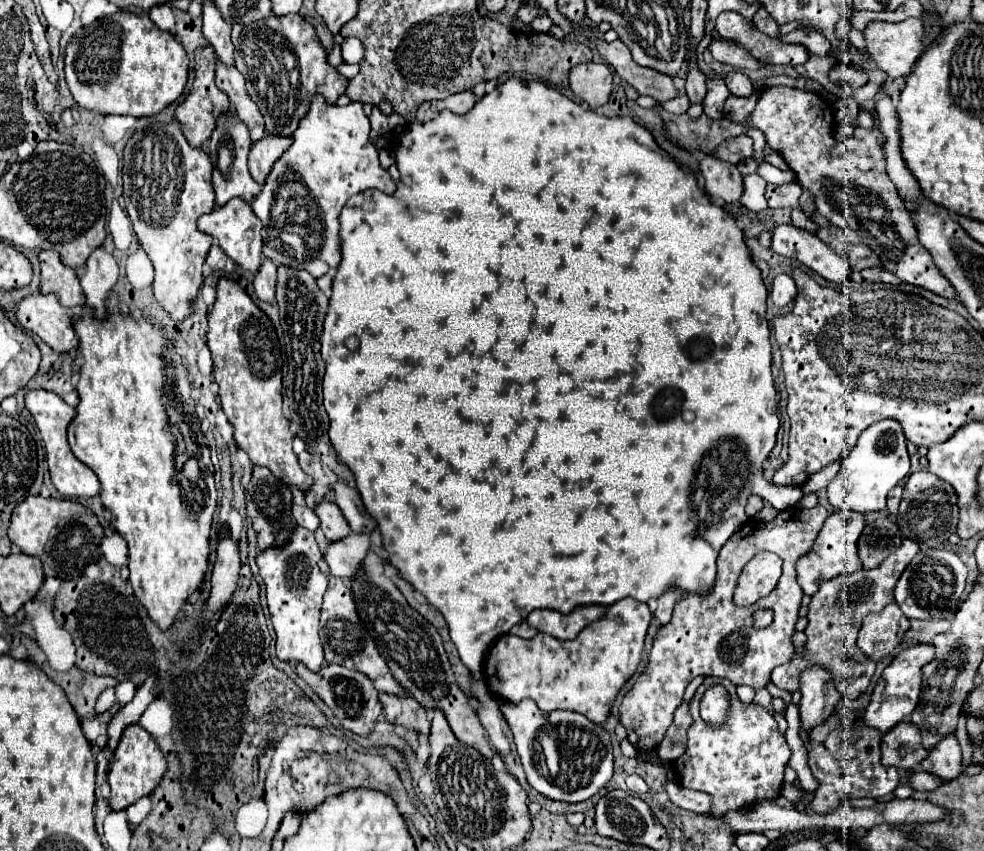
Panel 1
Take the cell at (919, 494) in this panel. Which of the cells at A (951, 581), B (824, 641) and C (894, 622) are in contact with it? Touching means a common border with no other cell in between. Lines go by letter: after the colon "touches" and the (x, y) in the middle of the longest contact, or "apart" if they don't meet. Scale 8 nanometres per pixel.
A: touches (931, 548)
B: touches (914, 540)
C: apart

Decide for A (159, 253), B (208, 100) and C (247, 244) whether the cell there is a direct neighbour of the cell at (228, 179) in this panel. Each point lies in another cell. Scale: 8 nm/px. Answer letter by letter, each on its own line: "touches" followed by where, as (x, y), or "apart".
A: touches (211, 174)
B: touches (215, 124)
C: touches (234, 197)

